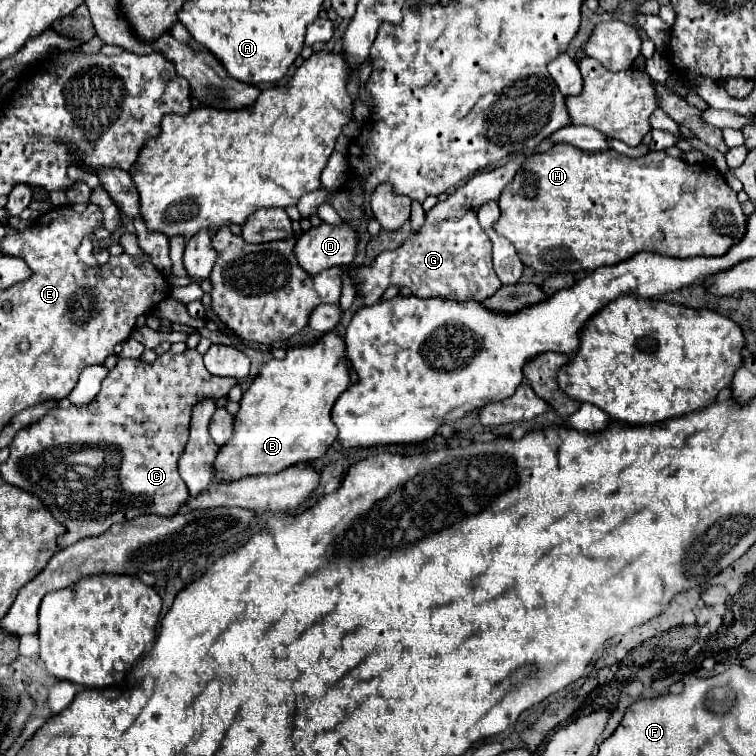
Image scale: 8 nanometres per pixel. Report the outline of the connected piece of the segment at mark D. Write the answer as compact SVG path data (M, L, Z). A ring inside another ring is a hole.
M322 223L296 239L294 255L298 259L298 265L308 275L318 275L320 271L330 267L350 265L356 255L356 243L358 233L350 227L350 223Z

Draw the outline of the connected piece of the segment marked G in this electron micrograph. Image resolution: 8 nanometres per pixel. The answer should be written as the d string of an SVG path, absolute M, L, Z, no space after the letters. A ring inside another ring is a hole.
M520 155L502 167L474 175L466 185L450 193L446 201L440 201L432 211L428 211L422 229L418 233L410 233L404 245L394 251L380 253L372 265L362 267L358 271L358 291L364 295L364 303L378 303L390 285L408 287L416 297L440 297L454 301L484 301L494 295L502 283L492 269L492 241L478 223L476 213L480 207L470 211L468 203L484 205L490 199L498 199L504 185L514 179L526 159L526 155Z

